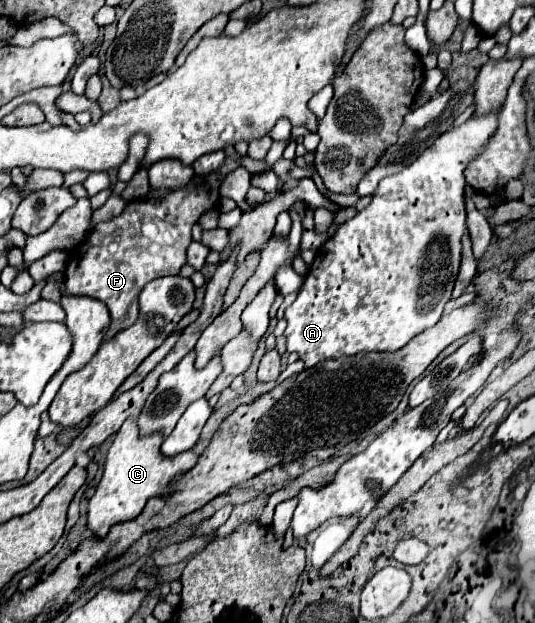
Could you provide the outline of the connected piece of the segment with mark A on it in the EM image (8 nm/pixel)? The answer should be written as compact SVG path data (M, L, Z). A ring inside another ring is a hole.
M499 111L471 117L463 125L443 133L411 165L385 177L371 205L345 221L337 233L317 249L299 297L285 309L287 351L299 353L307 367L361 351L397 351L441 319L443 305L451 299L459 271L461 237L467 231L463 171L483 151L493 131L497 131L497 115Z

